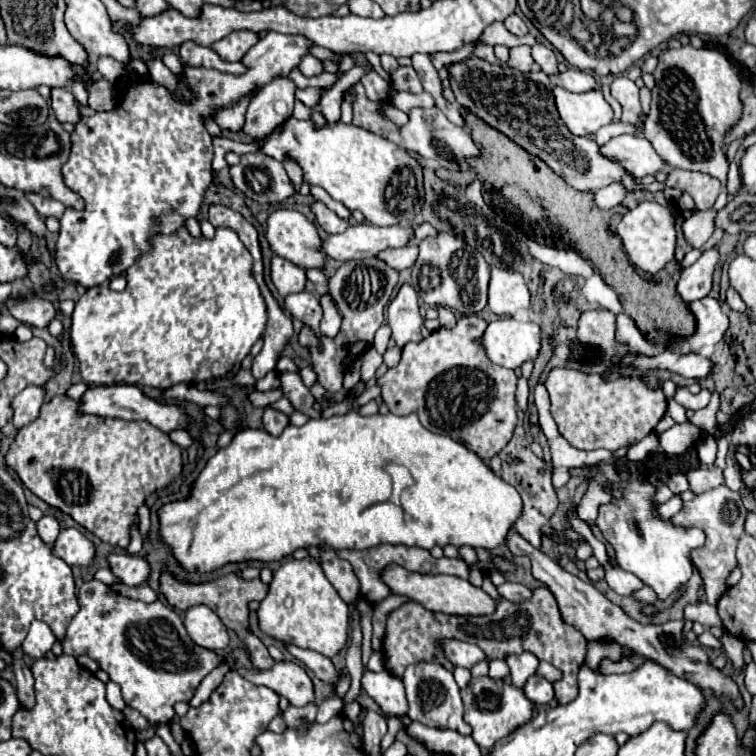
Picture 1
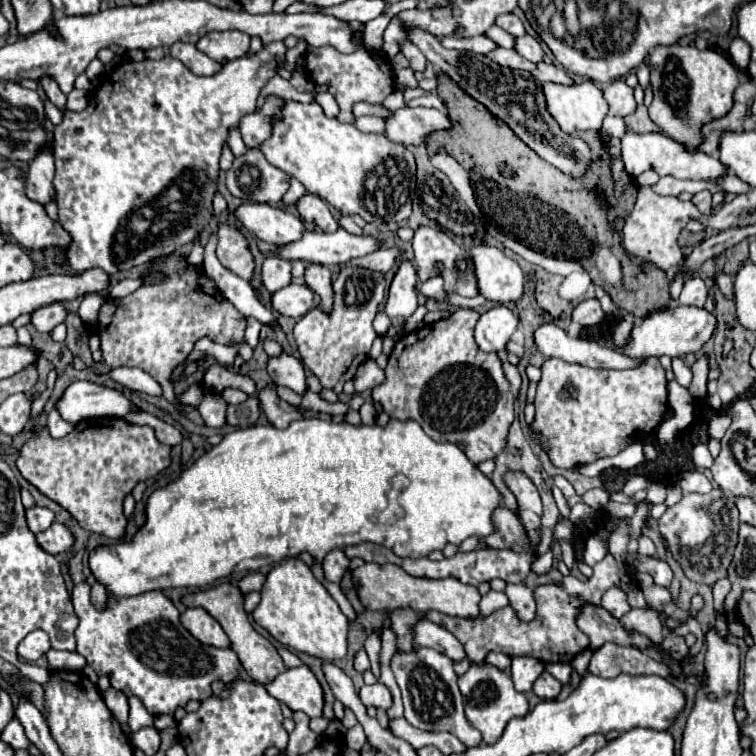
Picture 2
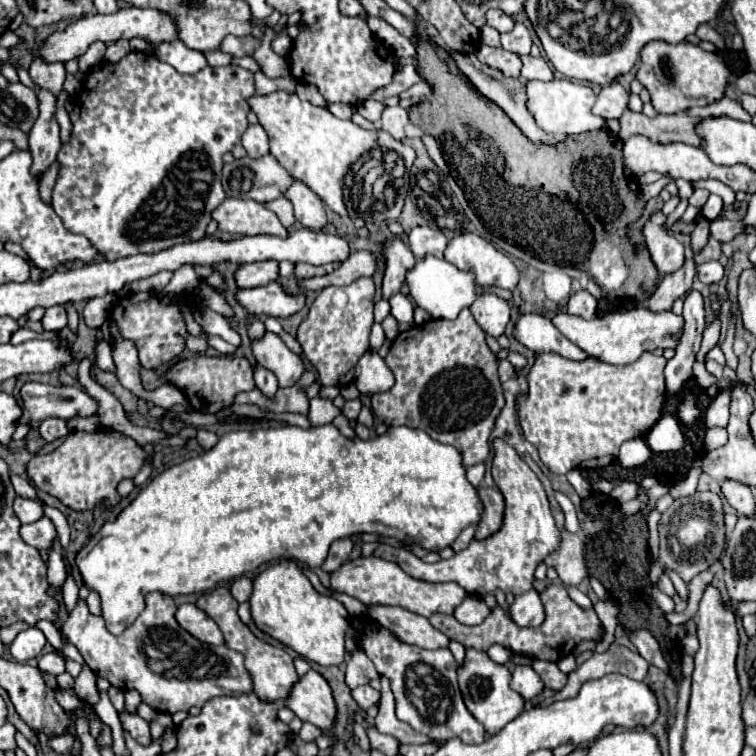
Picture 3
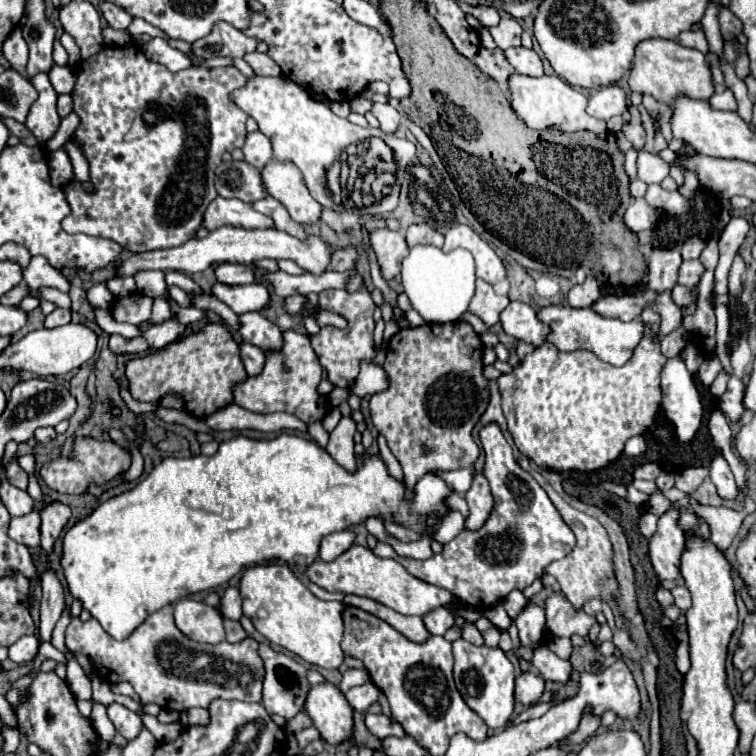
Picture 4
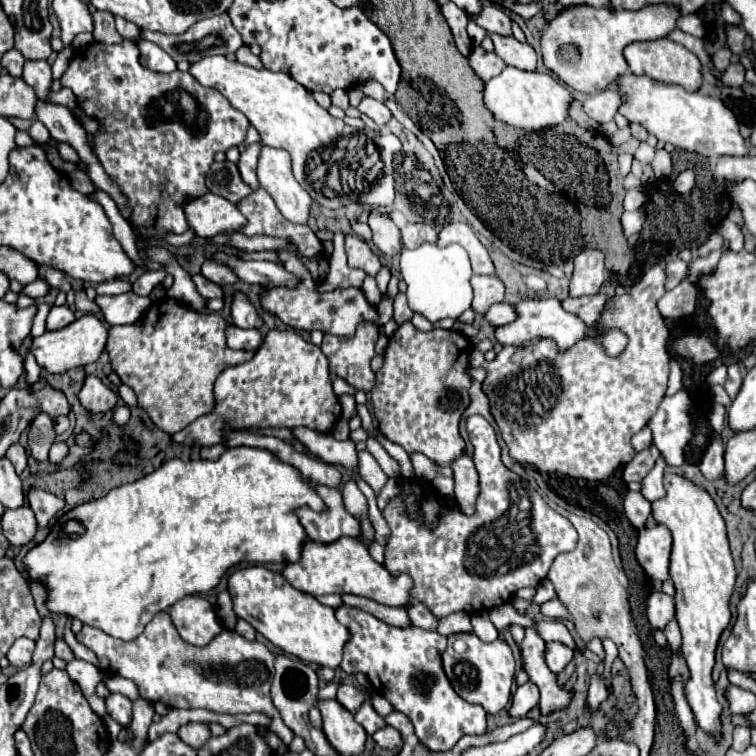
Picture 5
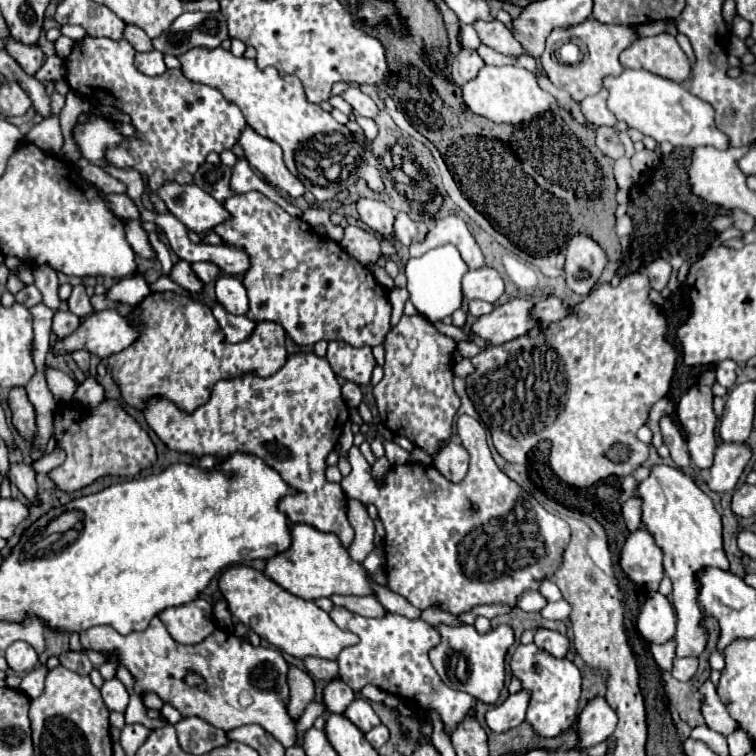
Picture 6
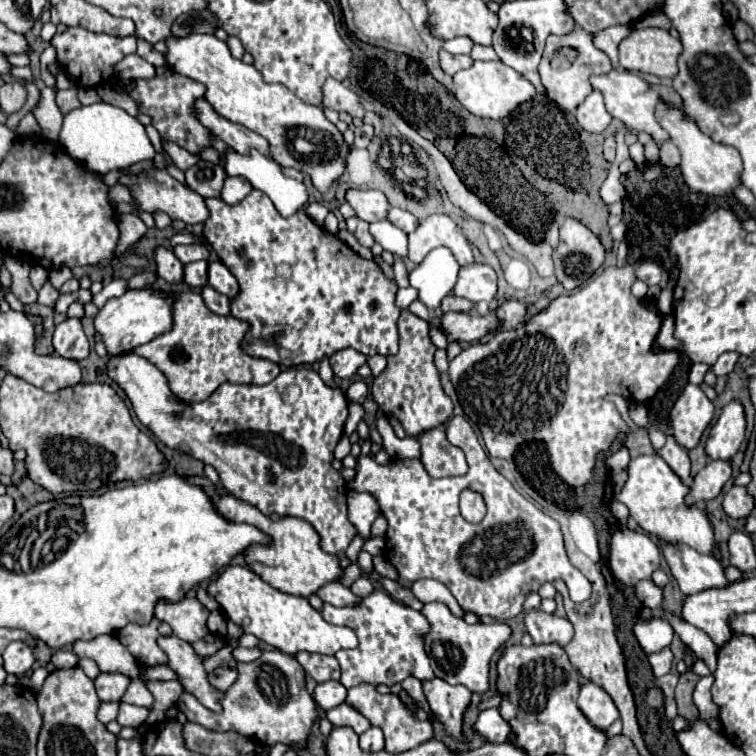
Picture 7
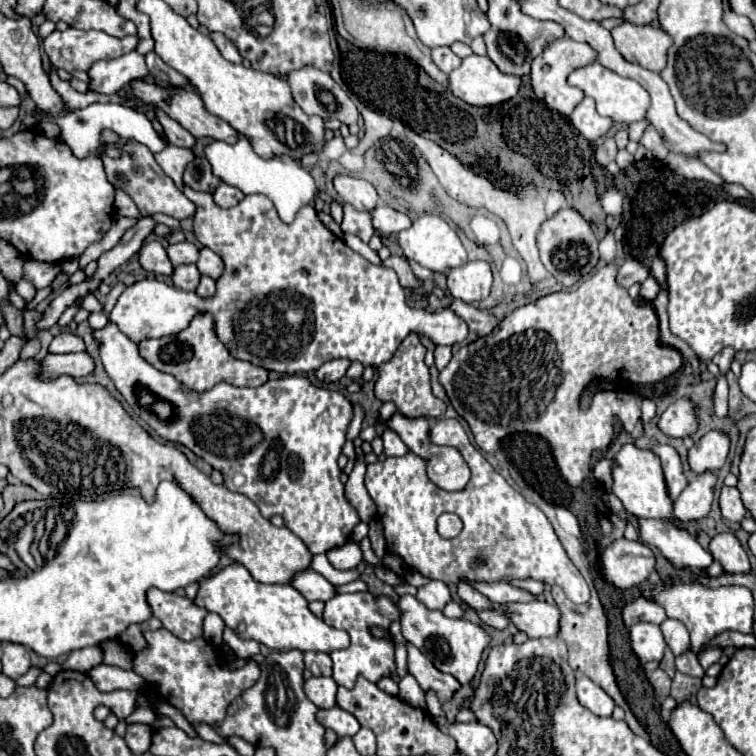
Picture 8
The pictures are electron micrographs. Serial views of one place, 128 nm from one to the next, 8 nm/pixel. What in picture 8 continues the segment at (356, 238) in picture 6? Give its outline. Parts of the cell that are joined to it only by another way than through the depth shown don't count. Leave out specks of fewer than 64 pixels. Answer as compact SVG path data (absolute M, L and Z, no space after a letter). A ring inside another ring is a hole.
M344 204L344 220L342 220L342 230L348 234L356 234L362 242L368 242L374 234L372 222L370 222L370 212L360 212L352 208L352 204Z

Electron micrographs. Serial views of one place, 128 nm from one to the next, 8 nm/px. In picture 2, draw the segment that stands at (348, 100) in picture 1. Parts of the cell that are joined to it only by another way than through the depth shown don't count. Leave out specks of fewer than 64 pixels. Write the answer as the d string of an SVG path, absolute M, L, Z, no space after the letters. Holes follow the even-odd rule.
M320 46L320 48L306 48L304 54L304 68L310 80L318 86L326 84L328 92L336 98L340 106L338 118L342 122L354 122L352 118L352 104L356 102L382 102L390 92L394 92L394 70L386 56L370 54L366 48L358 48L356 52L342 54L332 46Z

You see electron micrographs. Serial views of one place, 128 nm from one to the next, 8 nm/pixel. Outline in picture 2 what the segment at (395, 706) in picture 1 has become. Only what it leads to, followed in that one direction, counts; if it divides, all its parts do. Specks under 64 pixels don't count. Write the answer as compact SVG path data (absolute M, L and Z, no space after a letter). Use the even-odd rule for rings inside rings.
M376 682L372 686L362 686L360 688L360 700L364 706L376 706L382 710L388 710L392 706L392 696L388 688L382 682Z

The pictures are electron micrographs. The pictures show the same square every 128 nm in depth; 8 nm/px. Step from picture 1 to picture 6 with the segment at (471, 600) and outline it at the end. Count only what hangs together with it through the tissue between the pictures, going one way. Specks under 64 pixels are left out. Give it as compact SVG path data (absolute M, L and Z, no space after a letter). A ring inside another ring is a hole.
M290 524L290 532L292 544L288 552L276 554L266 560L264 574L270 580L274 580L278 586L304 600L316 600L320 596L332 594L356 594L356 596L372 594L370 590L372 580L368 578L364 566L348 556L346 548L342 548L336 534L320 532L308 524Z

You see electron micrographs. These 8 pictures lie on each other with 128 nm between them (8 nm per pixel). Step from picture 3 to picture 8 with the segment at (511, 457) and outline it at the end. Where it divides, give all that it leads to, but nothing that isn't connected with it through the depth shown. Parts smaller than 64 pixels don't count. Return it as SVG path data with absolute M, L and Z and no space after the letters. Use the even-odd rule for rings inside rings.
M438 420L434 426L430 426L428 438L438 446L454 446L454 448L458 448L458 452L464 456L466 464L472 470L470 484L462 492L444 492L444 490L440 490L436 484L430 482L430 478L426 474L426 464L428 462L422 456L416 456L412 450L408 450L400 458L392 456L392 458L368 464L366 466L366 490L368 490L370 498L376 504L376 512L382 512L378 520L382 522L382 528L384 528L386 550L398 554L406 562L406 566L410 570L416 570L416 572L420 572L420 574L424 574L428 578L442 580L444 584L448 584L452 600L460 604L463 609L468 609L468 606L456 594L456 582L462 576L466 576L470 580L484 580L484 582L502 582L502 580L512 580L512 578L534 578L534 580L540 580L540 582L550 584L550 586L552 584L560 586L566 592L566 596L576 604L588 602L588 598L590 598L588 584L584 582L582 574L576 570L576 566L566 556L566 552L564 552L560 540L556 538L554 528L548 522L548 518L544 516L544 512L540 508L536 508L534 504L526 502L524 496L520 492L516 492L486 462L486 458L480 454L480 450L474 444L470 444L462 424L458 420ZM442 512L454 512L464 522L462 532L452 540L444 540L436 532L436 518ZM484 610L484 612L480 612L480 618L482 618L482 622L484 622L486 626L496 628L496 630L504 630L504 628L508 626L508 622L510 622L506 616L502 616L502 614L494 612L494 610Z

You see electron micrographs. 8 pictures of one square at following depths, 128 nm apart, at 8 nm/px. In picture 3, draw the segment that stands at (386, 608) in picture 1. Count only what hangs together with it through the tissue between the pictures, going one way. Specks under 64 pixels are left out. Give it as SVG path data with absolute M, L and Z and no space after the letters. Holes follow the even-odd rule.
M354 650L352 658L348 662L348 668L346 668L346 686L358 688L362 684L368 684L374 678L378 678L378 672L376 672L372 660L362 650Z

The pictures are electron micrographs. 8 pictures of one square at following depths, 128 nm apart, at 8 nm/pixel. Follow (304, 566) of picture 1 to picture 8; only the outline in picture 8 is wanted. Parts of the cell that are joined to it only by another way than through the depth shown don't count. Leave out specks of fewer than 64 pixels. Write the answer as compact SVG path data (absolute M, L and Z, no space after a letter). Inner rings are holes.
M238 562L222 568L214 576L204 578L200 582L194 604L206 608L208 612L216 612L240 638L252 638L270 650L298 648L302 652L332 652L350 644L348 634L316 618L308 610L308 602L302 598L302 594L296 592L290 584L260 584L252 580L250 572Z

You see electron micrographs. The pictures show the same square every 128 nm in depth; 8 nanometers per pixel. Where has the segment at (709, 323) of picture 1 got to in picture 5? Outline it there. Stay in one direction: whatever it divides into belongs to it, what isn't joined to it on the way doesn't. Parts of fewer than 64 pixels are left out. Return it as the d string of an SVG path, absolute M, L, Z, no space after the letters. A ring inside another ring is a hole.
M556 298L522 300L522 302L516 304L516 320L512 320L512 324L504 324L504 328L494 328L496 342L502 344L502 346L504 344L522 346L522 344L538 340L538 338L552 338L552 340L556 340L560 350L566 350L568 346L578 342L580 338L584 338L584 334L590 334L590 328L580 318L566 312ZM618 330L602 332L602 334L600 334L600 340L602 340L602 344L604 344L604 348L606 348L606 352L608 352L610 356L618 356L618 354L624 350L626 342L628 342L628 338L626 338L622 332L618 332Z

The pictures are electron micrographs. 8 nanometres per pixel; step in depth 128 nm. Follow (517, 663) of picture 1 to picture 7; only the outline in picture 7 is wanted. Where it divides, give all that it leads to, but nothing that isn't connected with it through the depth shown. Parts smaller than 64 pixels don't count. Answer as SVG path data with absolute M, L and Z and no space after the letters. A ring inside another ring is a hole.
M490 708L478 716L474 724L474 732L478 732L490 744L502 744L510 736L510 726L502 720L496 708Z

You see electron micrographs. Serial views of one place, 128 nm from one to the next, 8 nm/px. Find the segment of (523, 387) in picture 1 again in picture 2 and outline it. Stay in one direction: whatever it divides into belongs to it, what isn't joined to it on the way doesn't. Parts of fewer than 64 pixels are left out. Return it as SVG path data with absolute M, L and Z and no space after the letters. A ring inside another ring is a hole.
M500 350L500 352L496 352L498 354L498 358L502 360L502 368L504 368L504 374L506 374L506 378L508 378L508 382L512 384L512 386L520 386L520 374L518 374L518 370L516 370L516 366L512 366L510 362L508 362L508 358L506 358L506 352L504 350Z

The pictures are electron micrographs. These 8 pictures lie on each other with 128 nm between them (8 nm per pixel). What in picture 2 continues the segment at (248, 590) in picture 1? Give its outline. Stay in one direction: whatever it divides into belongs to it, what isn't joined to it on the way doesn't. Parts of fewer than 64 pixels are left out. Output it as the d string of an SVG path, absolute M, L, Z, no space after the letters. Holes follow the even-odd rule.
M220 584L220 586L214 586L214 588L208 588L208 590L200 590L196 594L188 594L184 598L184 604L188 608L204 608L212 618L216 618L220 622L220 626L224 628L226 636L230 638L230 648L238 654L244 670L248 672L248 676L252 678L252 682L256 684L268 684L268 680L274 680L280 672L286 672L288 668L284 666L282 662L282 656L278 654L278 650L266 640L262 638L250 624L246 612L244 612L244 596L240 594L238 586L236 584Z

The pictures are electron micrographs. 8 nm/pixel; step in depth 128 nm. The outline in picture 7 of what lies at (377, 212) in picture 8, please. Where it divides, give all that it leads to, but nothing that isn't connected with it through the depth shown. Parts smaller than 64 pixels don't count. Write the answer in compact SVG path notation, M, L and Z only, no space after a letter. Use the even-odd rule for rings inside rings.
M390 208L386 218L388 218L388 222L392 222L392 224L398 226L400 230L404 230L406 234L408 234L408 232L414 232L416 226L418 226L418 220L416 220L410 212L406 212L406 210L402 210L402 208Z

